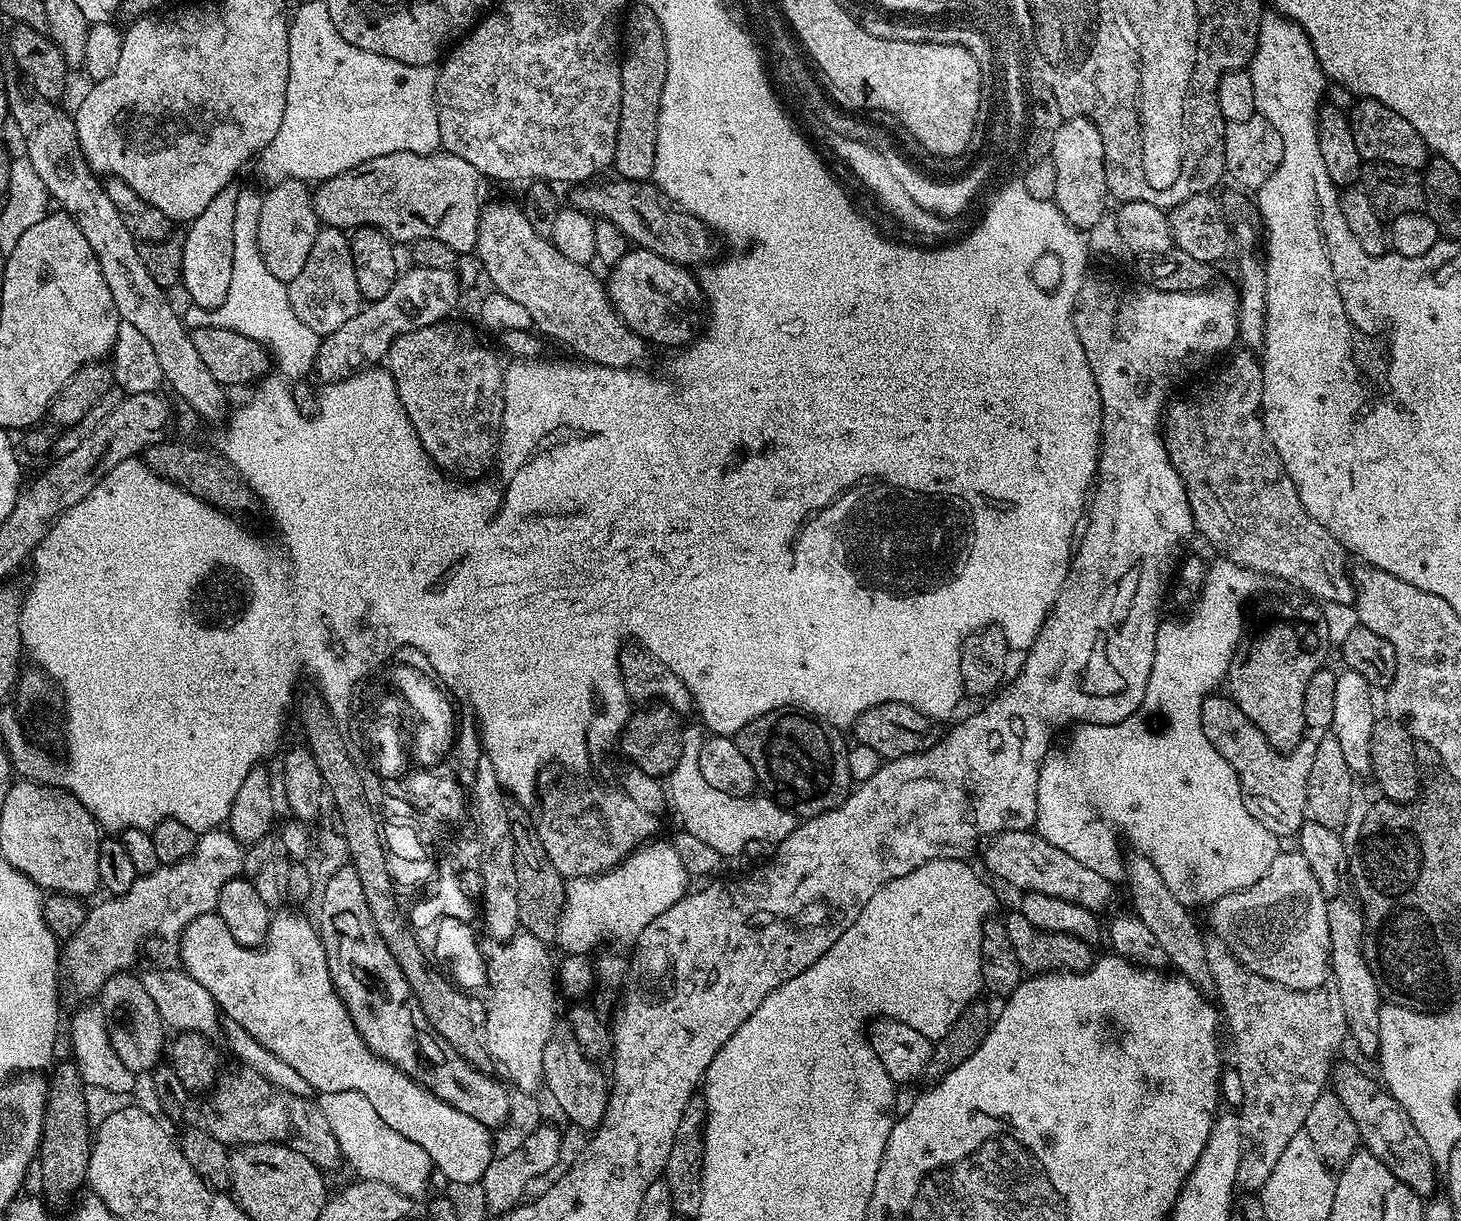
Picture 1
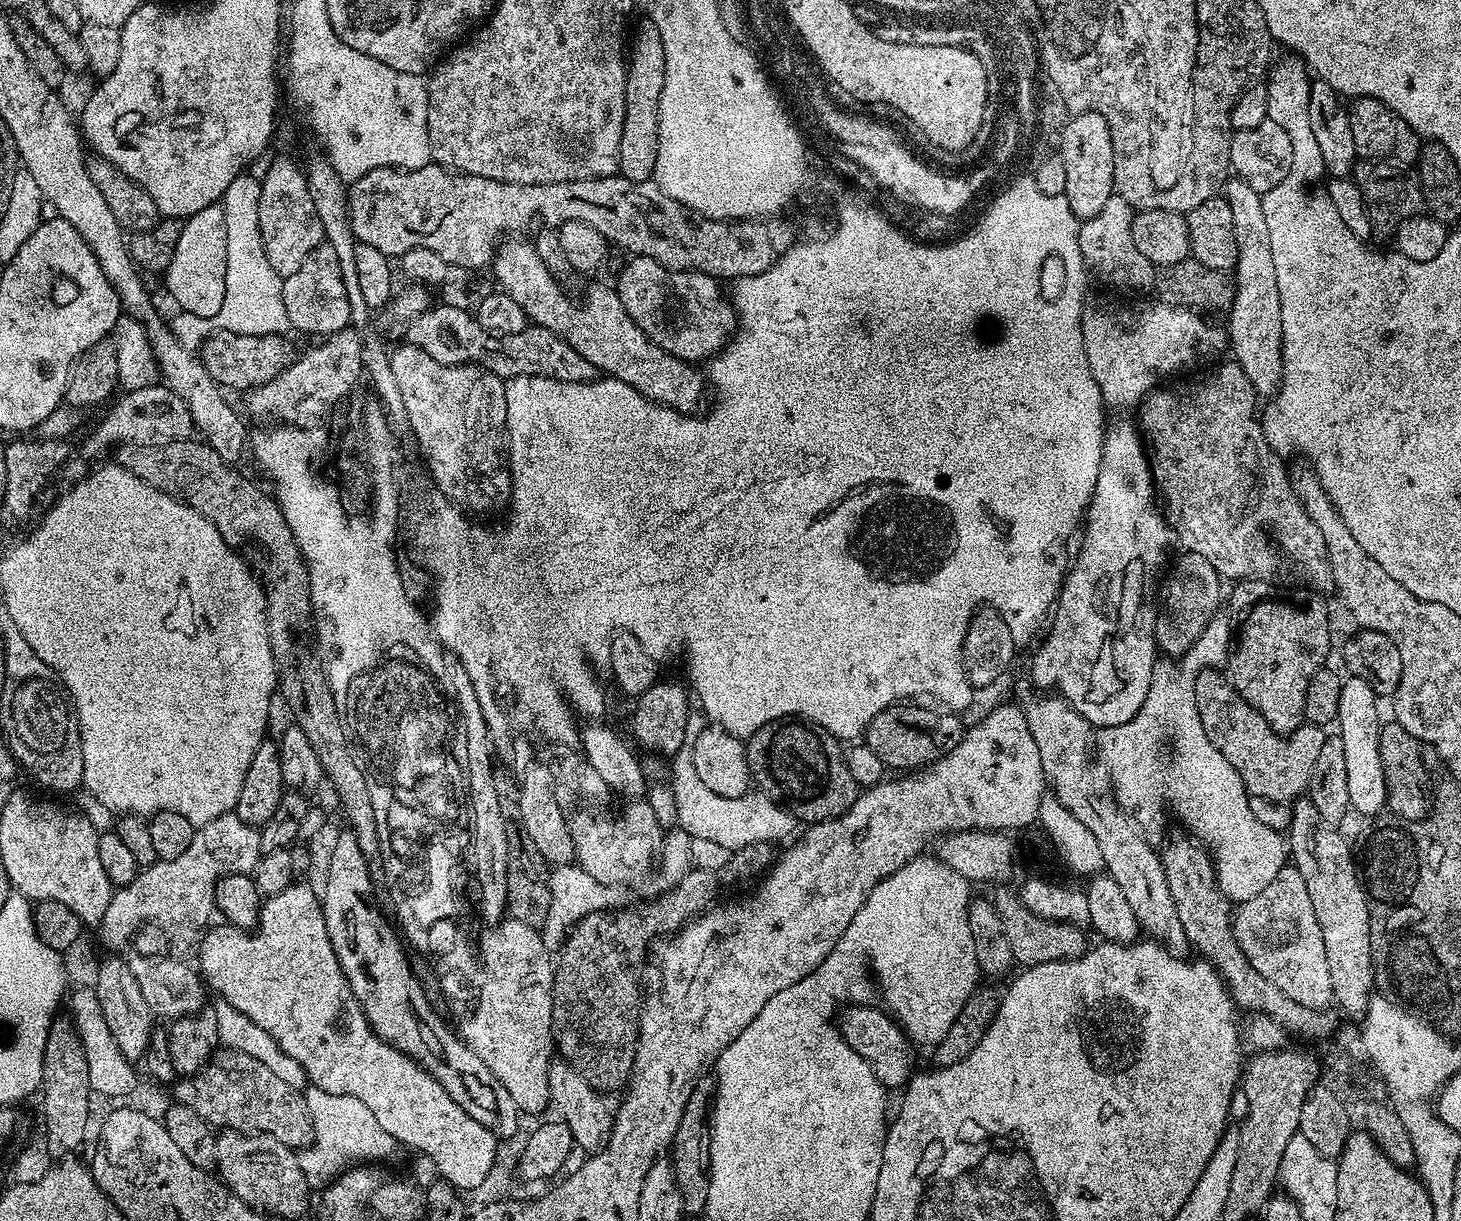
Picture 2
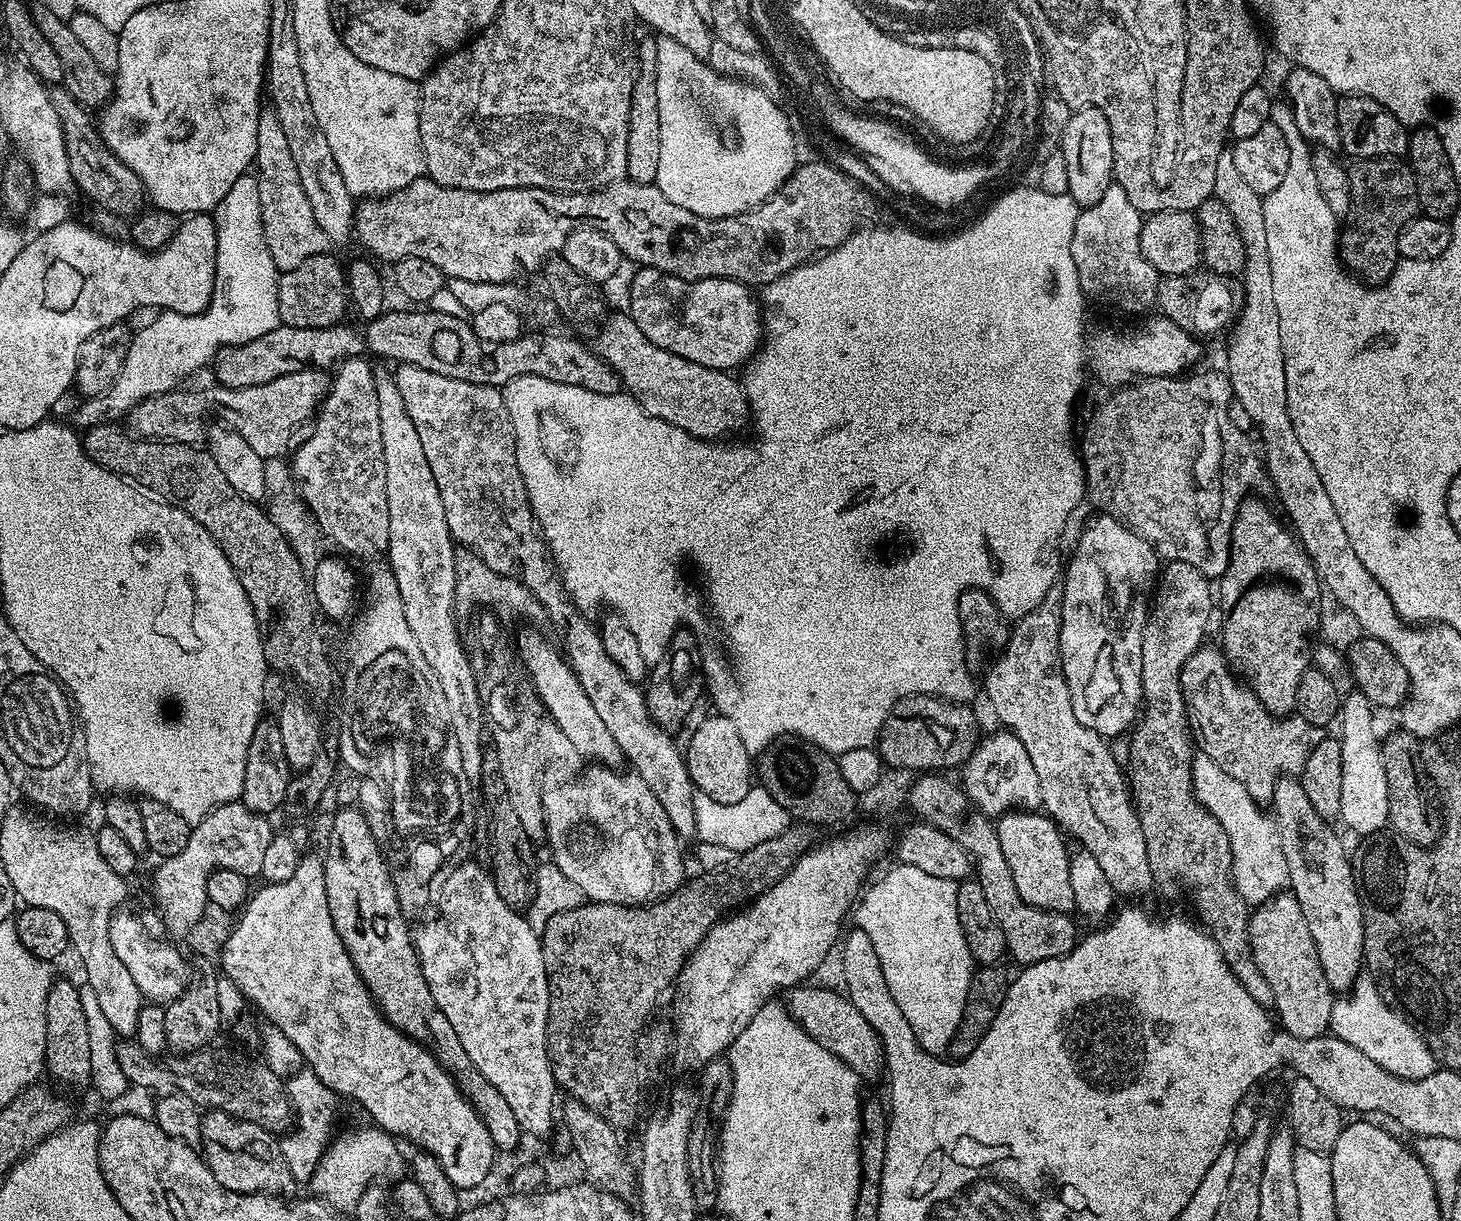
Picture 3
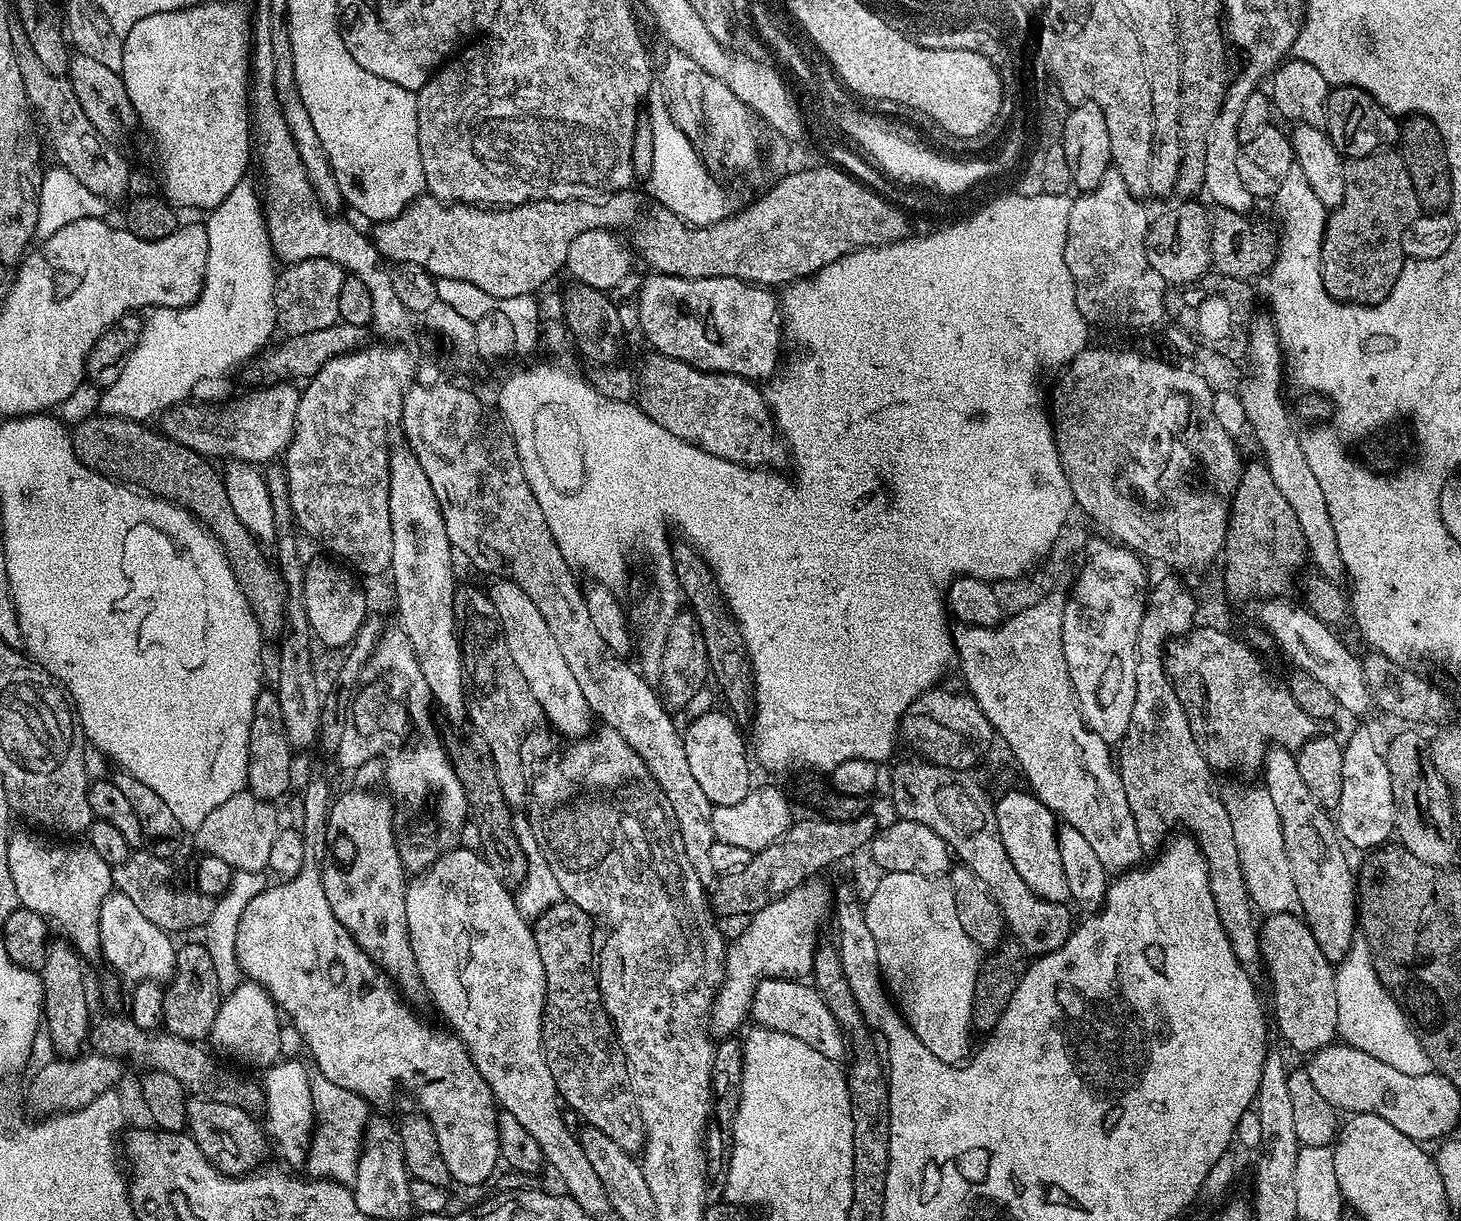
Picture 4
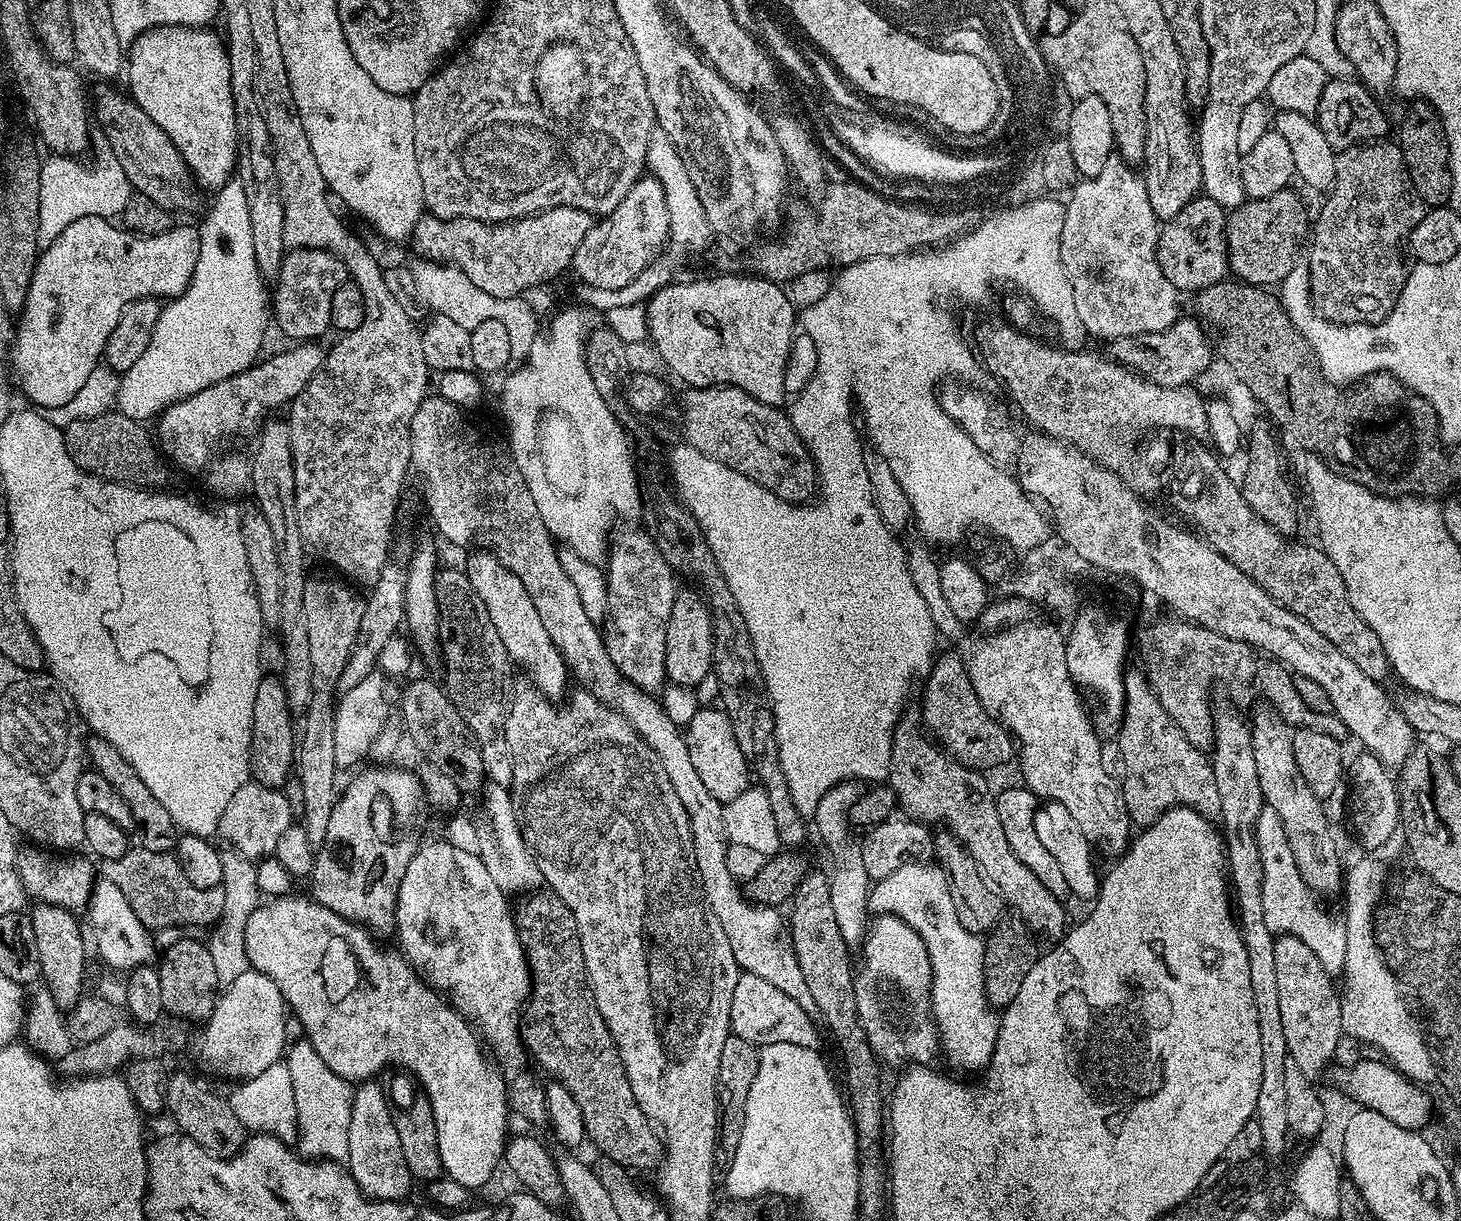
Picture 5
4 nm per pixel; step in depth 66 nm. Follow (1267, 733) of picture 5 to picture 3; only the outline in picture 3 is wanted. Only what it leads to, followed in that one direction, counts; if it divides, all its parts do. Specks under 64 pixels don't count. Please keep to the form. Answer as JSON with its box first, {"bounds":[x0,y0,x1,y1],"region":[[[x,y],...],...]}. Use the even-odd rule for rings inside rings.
{"bounds":[1270,776,1364,994],"region":[[[1282,776],[1274,786],[1270,806],[1276,810],[1274,819],[1282,838],[1282,854],[1286,854],[1286,870],[1288,882],[1293,896],[1298,898],[1298,906],[1302,906],[1302,914],[1306,914],[1306,926],[1310,926],[1310,938],[1314,938],[1314,946],[1318,950],[1318,962],[1322,962],[1322,974],[1326,974],[1326,982],[1333,993],[1344,994],[1360,979],[1364,962],[1364,906],[1358,876],[1354,864],[1348,861],[1344,853],[1344,844],[1336,837],[1336,832],[1329,821],[1324,820],[1314,810],[1306,790],[1299,779]]]}

